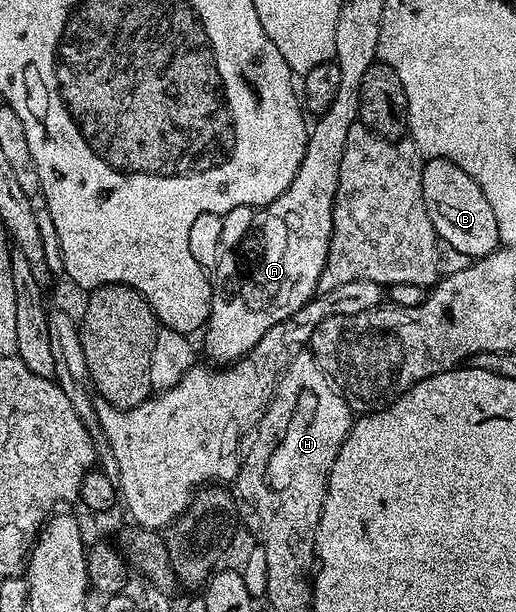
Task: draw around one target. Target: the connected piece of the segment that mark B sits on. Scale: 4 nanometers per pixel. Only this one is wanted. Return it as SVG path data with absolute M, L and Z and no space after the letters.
M427 159L422 165L422 185L424 186L424 206L428 206L428 218L432 218L434 233L441 243L456 246L460 254L468 254L472 258L487 256L499 247L498 231L496 230L496 214L492 214L492 206L488 206L488 198L484 198L484 190L460 166L447 160Z

